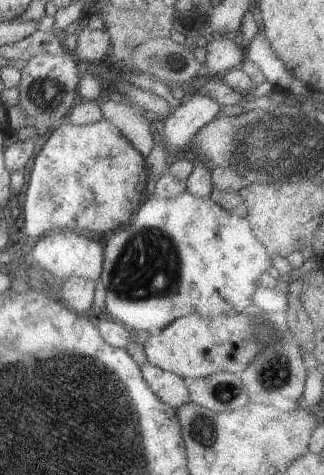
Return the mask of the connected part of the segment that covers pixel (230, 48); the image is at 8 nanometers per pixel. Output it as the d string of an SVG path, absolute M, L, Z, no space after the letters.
M211 37L204 49L207 55L203 76L208 78L217 73L225 74L227 70L238 67L244 59L244 45L240 40Z

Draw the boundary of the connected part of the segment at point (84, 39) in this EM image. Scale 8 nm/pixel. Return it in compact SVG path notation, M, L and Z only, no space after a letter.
M85 28L77 32L77 46L73 55L83 66L93 67L97 62L105 59L109 54L111 38L103 30Z

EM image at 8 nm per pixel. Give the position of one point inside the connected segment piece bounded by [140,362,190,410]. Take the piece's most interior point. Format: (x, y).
(169, 388)

